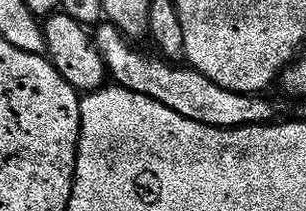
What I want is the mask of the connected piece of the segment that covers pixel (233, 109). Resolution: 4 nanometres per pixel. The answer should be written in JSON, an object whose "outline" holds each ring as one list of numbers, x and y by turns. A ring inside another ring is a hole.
{"outline":[[96,25,93,37,97,52,103,57,103,65,107,67,108,75,118,85,124,86,126,90,149,96,165,104,165,108,173,108,173,112,189,120,197,120,201,124,210,126,230,128,232,126,258,126,270,123,274,119,271,117,275,114,275,106,269,99,263,98,267,96,262,93,242,94,226,90,219,84,213,84,209,76,197,72,191,66,172,64,168,59,156,56,154,53,151,53,152,55,138,54,137,51,131,50,132,43,113,25]]}

